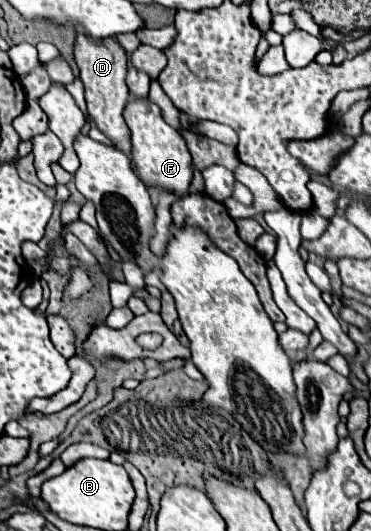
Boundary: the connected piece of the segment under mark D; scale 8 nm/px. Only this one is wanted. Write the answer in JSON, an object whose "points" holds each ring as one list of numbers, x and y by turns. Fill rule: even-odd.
{"points":[[77,29,77,43,75,43,75,61,81,69,81,79,85,85,85,101,87,101,87,111,91,119,95,121,95,127,107,135,113,145,123,151,125,155,131,153,131,137,129,137,129,127,123,119,123,109,129,101,129,91,125,85,125,75,127,75,127,55,125,51,117,45,115,39,103,39,95,41,81,33]]}

